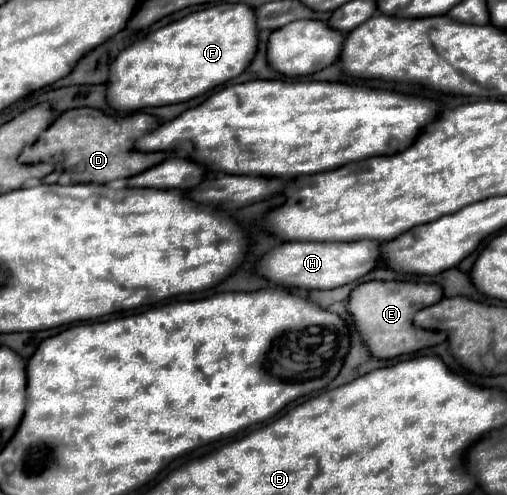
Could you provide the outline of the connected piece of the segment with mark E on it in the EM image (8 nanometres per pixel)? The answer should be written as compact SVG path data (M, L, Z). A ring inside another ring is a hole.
M372 280L360 284L352 296L348 310L356 320L358 330L364 336L370 352L376 358L396 358L400 354L418 352L422 348L436 346L446 340L446 332L432 332L424 328L416 328L414 316L418 310L440 302L444 290L440 284L426 284L426 282L410 282L410 280Z

